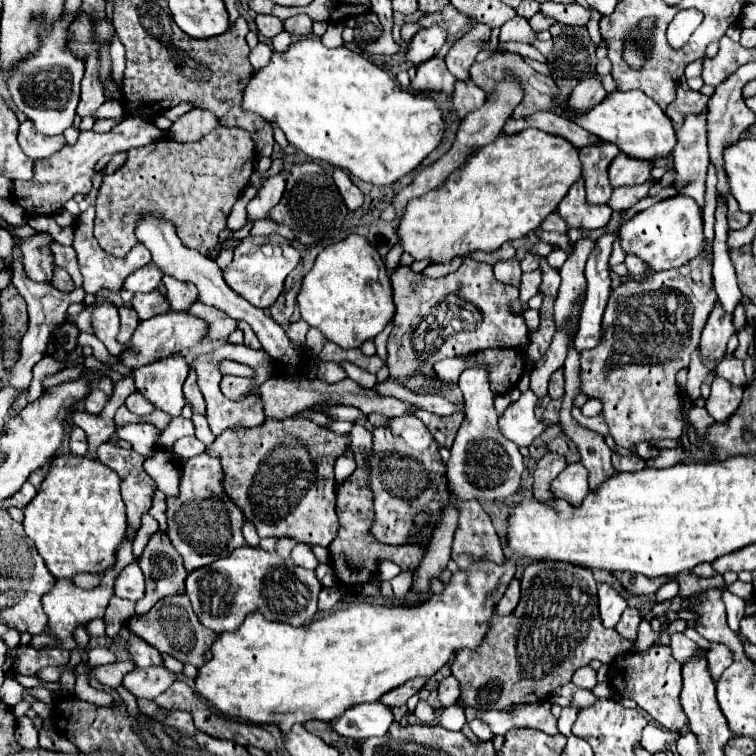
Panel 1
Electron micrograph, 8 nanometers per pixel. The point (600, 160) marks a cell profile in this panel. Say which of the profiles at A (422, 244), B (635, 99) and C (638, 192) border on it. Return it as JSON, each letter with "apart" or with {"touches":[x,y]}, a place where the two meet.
{"A":{"touches":[580,163]},"B":{"touches":[611,143]},"C":{"touches":[610,196]}}

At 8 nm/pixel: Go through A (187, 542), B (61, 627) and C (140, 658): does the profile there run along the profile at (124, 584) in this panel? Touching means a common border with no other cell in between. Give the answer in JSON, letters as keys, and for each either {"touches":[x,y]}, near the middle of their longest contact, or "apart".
{"A":"apart","B":{"touches":[113,585]},"C":"apart"}

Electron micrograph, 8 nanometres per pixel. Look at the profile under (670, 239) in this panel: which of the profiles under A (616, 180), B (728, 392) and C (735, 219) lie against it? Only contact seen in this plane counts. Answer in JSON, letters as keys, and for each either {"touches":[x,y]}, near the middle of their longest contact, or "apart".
{"A":"apart","B":"apart","C":"apart"}

